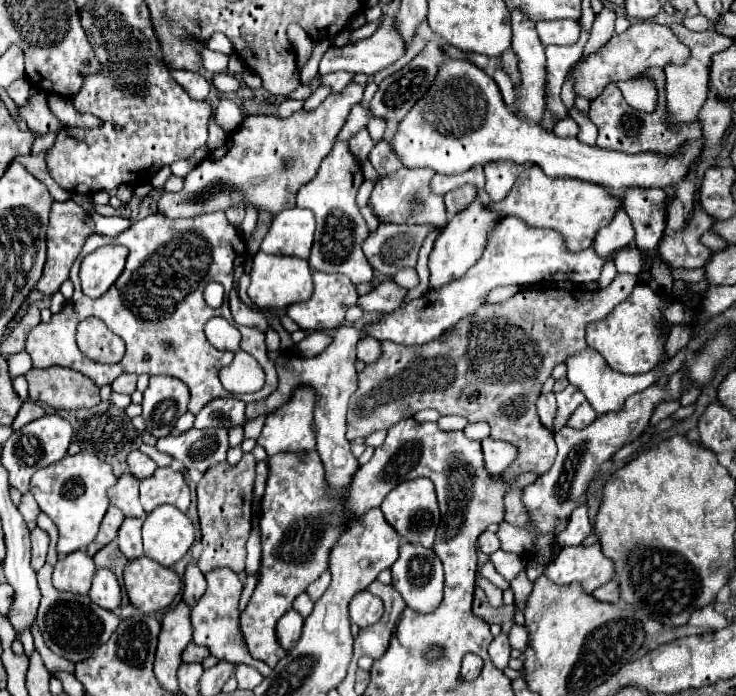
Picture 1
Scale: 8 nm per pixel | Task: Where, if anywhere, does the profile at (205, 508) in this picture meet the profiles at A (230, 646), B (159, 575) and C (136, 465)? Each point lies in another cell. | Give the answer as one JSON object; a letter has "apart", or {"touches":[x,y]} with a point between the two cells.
{"A":{"touches":[225,566]},"B":"apart","C":"apart"}

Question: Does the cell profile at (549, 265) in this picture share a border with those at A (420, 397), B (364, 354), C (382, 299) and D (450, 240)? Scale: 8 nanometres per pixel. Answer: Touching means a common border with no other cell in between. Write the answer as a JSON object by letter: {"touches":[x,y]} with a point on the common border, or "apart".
{"A":{"touches":[434,338]},"B":{"touches":[372,336]},"C":{"touches":[392,311]},"D":{"touches":[476,260]}}

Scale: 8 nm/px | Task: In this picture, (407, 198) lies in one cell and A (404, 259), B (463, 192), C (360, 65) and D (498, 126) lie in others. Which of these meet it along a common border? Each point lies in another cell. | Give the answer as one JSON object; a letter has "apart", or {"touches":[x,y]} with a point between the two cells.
{"A":{"touches":[408,223]},"B":{"touches":[445,206]},"C":"apart","D":{"touches":[420,167]}}

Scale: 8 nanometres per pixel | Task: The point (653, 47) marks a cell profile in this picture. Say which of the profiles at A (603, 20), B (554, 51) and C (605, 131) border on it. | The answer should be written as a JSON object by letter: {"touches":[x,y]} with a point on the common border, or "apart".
{"A":{"touches":[599,47]},"B":{"touches":[573,65]},"C":{"touches":[603,89]}}

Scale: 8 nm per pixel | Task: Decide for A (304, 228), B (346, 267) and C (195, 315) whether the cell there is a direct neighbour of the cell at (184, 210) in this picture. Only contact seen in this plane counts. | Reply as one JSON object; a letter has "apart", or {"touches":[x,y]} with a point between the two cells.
{"A":{"touches":[284,210]},"B":{"touches":[315,175]},"C":{"touches":[188,217]}}

